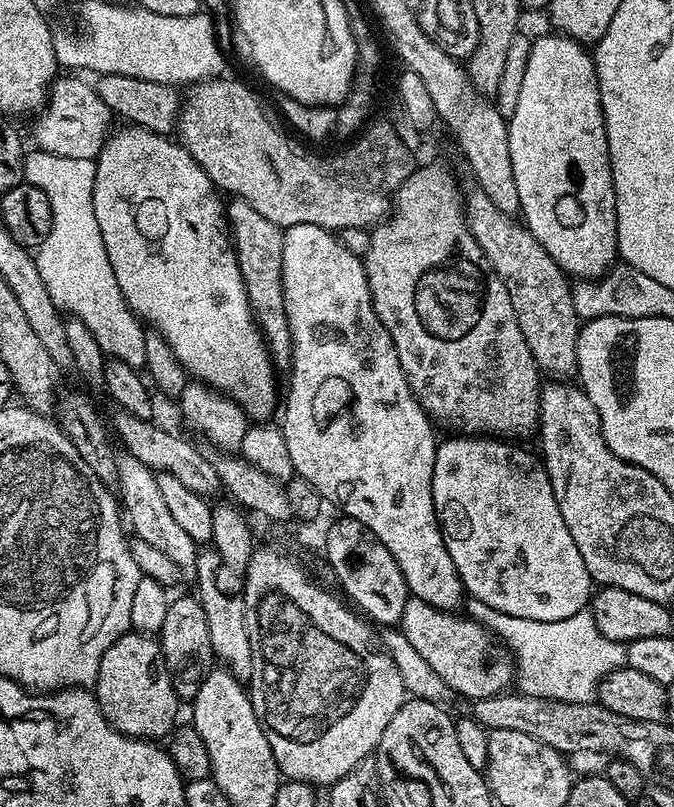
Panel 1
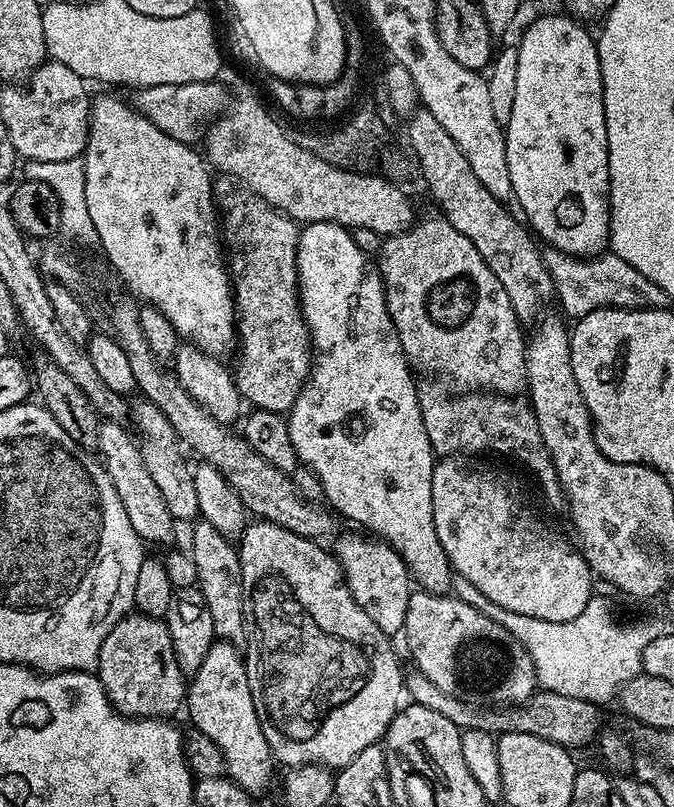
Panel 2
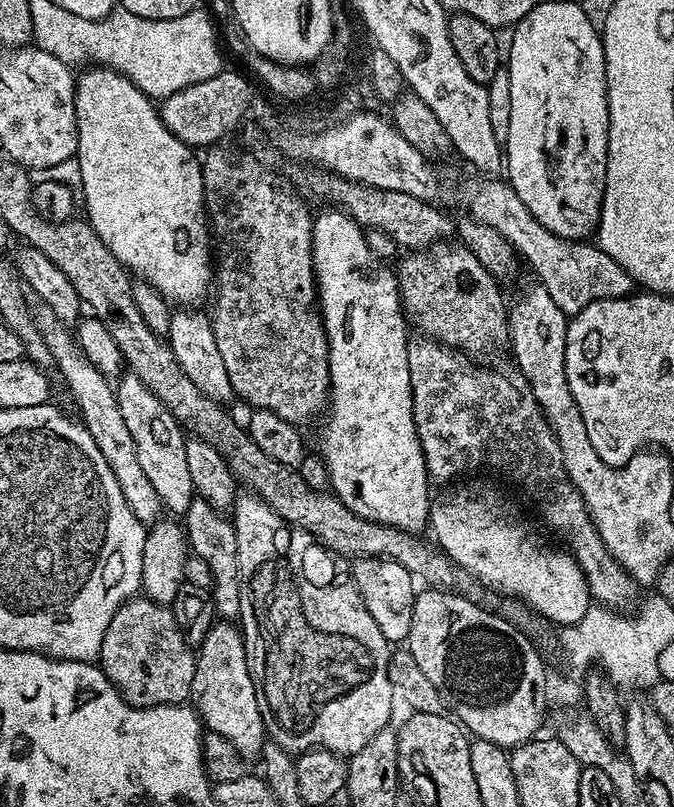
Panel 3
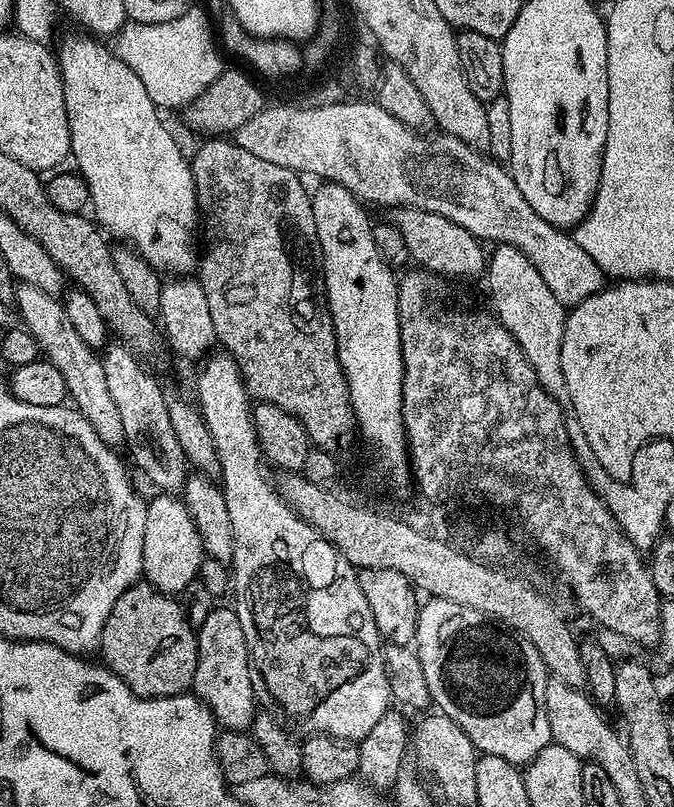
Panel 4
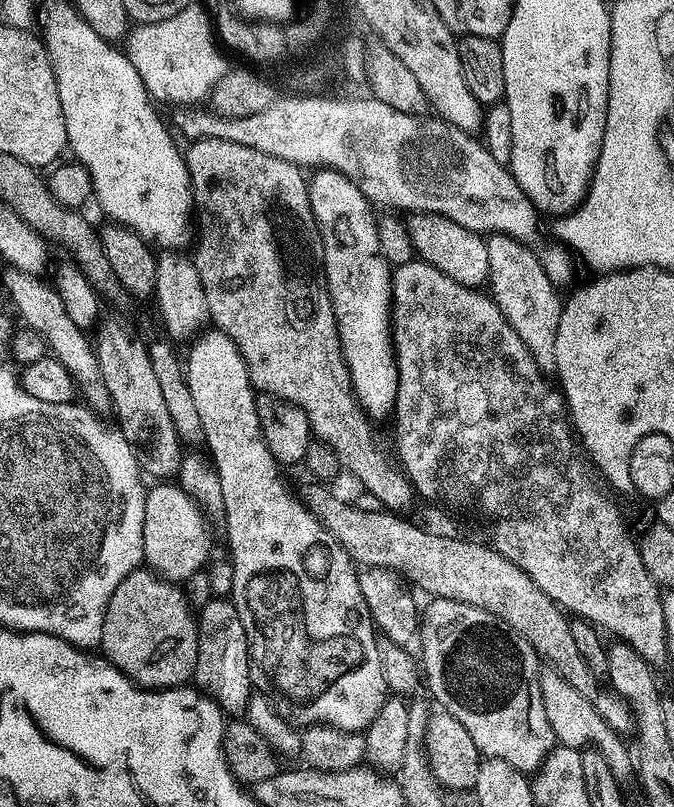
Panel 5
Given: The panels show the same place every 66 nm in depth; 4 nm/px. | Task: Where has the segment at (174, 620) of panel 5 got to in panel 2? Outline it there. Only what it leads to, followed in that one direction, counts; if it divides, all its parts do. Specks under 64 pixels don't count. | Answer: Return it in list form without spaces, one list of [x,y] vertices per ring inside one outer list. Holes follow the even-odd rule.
[[[129,614],[123,616],[106,634],[100,657],[94,669],[102,686],[123,716],[134,720],[172,718],[186,704],[186,674],[178,666],[170,630],[158,616]]]

